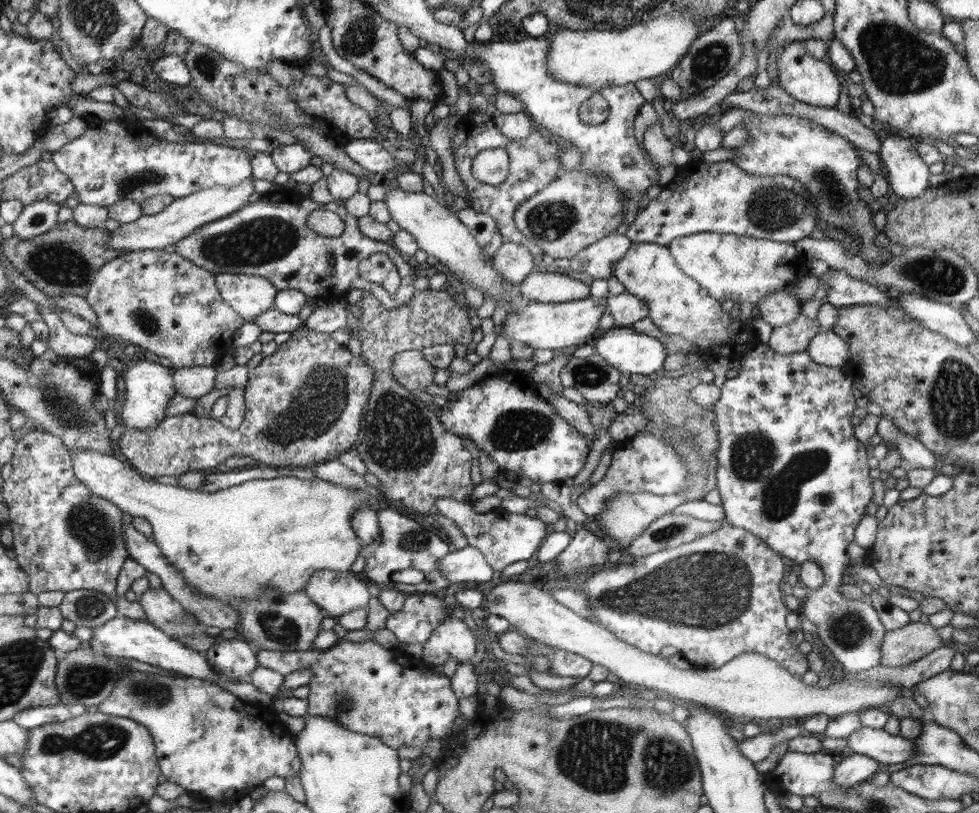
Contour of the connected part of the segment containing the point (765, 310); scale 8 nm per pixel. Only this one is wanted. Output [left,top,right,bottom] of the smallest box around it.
[759,291,802,327]

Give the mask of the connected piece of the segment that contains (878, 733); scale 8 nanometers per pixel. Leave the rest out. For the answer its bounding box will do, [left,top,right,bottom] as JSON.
[846,727,917,766]

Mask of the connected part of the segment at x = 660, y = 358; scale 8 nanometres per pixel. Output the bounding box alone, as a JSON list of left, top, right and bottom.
[596,326,669,376]

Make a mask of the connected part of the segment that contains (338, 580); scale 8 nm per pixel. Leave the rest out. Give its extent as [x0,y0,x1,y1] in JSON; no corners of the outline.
[304,571,372,618]

